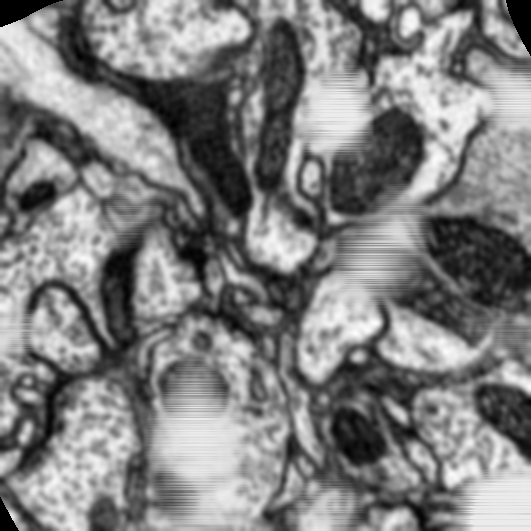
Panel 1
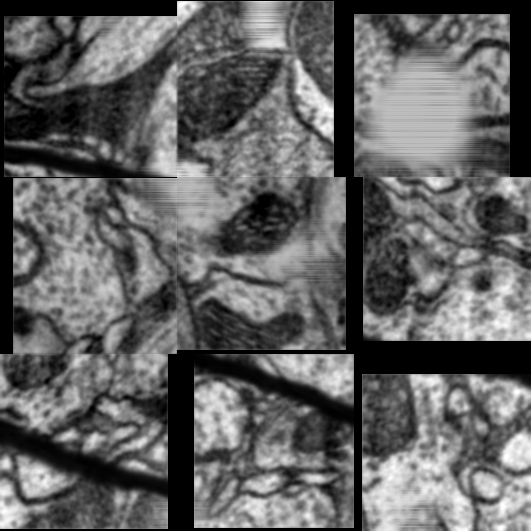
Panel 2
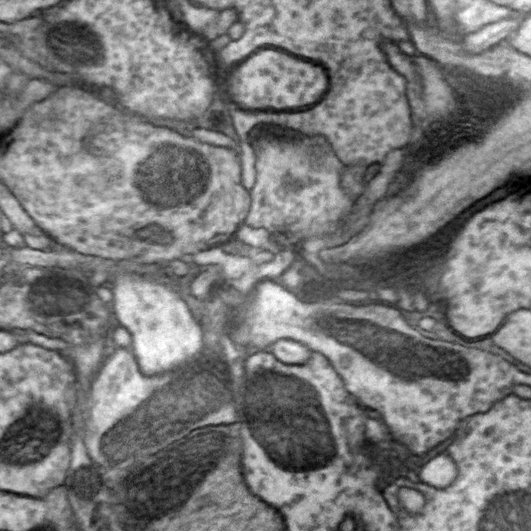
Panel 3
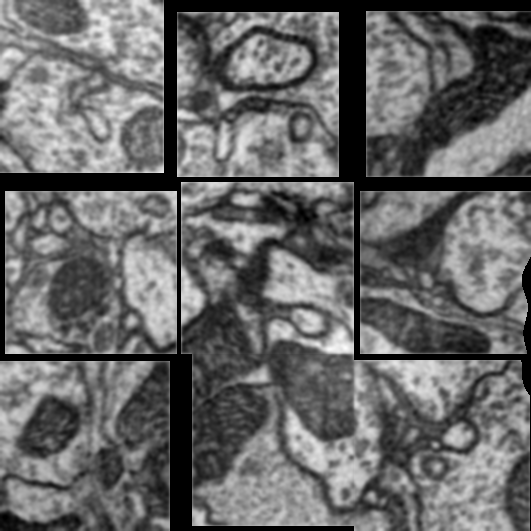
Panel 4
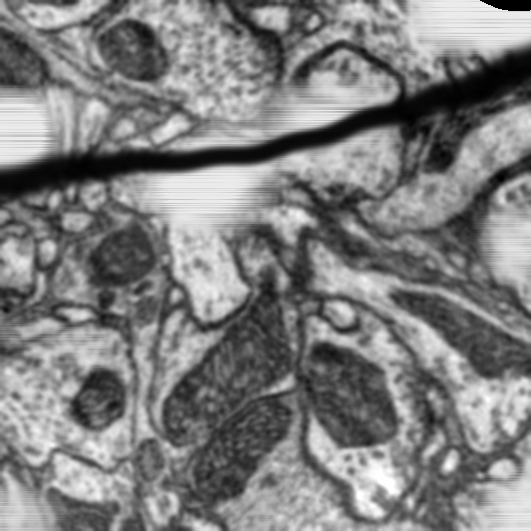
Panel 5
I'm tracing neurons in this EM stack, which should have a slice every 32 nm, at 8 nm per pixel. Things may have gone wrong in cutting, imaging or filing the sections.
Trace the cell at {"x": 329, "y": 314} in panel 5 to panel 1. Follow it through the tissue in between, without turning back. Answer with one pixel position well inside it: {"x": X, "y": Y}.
{"x": 311, "y": 179}

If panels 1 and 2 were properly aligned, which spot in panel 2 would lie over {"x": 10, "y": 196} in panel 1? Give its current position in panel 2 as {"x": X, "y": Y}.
{"x": 137, "y": 235}

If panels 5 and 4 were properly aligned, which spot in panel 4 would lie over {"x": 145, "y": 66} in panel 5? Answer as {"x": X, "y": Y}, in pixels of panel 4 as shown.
{"x": 63, "y": 24}

